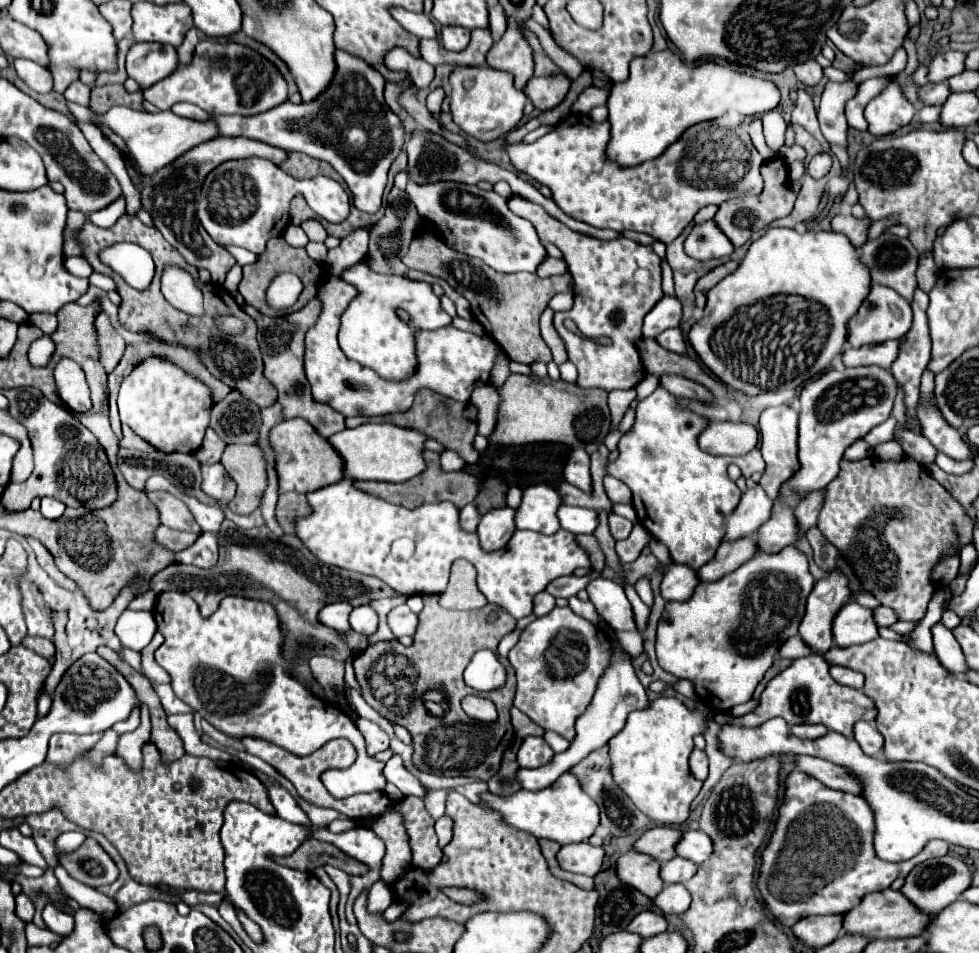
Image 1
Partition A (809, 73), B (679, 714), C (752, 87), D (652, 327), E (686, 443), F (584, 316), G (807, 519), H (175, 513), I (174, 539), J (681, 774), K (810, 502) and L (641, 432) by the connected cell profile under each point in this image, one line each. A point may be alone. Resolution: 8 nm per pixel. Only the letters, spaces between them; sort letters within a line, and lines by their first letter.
A
B J
C
D
E L
F
G K
H
I

